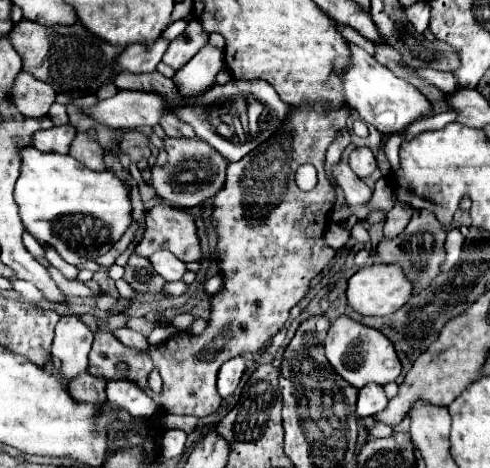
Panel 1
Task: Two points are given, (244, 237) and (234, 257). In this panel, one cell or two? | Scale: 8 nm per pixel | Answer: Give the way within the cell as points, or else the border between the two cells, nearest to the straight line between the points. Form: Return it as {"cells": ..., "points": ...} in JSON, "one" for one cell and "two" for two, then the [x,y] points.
{"cells":"one","points":[[240,247]]}

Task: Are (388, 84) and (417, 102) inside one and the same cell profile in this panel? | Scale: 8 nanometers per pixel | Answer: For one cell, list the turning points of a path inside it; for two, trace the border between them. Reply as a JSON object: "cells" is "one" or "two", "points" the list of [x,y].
{"cells":"one","points":[[400,93]]}

